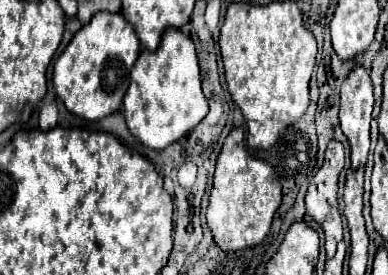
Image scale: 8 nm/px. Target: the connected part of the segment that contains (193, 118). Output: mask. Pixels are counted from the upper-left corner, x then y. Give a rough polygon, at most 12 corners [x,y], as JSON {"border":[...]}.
{"border":[[167,29],[141,51],[123,99],[151,149],[191,133],[209,111],[195,45]]}

